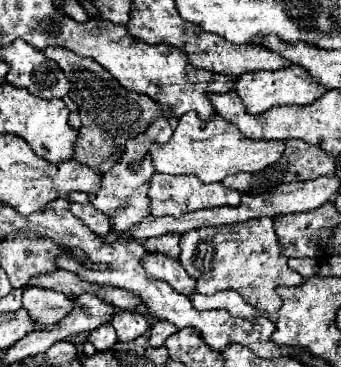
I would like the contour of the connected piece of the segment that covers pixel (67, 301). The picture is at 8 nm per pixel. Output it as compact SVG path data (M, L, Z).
M26 286L22 294L22 308L34 322L54 326L72 310L72 298L40 286Z

